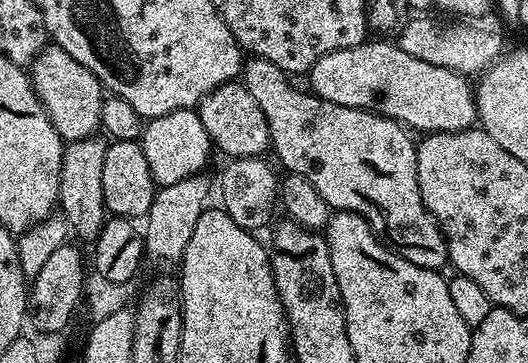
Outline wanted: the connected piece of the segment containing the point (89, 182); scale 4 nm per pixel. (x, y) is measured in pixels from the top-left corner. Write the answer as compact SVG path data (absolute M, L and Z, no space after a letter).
M98 138L77 139L74 143L66 143L62 148L58 207L73 238L83 239L86 245L93 244L108 218L104 201L104 153L108 143L105 138Z

